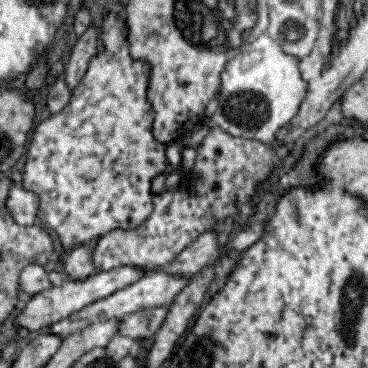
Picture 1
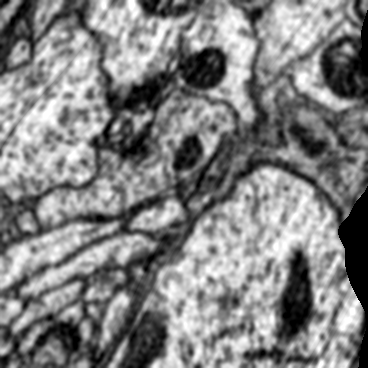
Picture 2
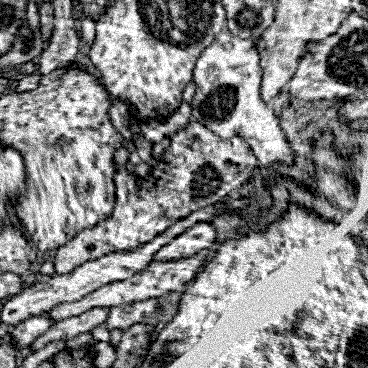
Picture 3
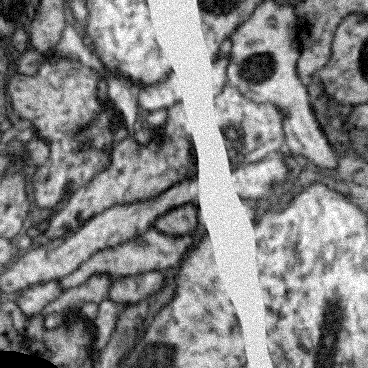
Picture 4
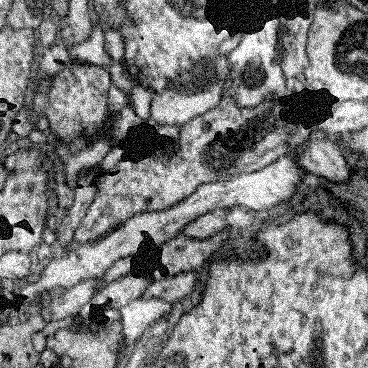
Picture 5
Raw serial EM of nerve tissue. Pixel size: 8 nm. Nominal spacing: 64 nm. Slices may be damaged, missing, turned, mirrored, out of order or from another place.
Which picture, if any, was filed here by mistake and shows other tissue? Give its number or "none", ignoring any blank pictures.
none

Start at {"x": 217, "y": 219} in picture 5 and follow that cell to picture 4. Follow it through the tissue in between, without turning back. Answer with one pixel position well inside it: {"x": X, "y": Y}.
{"x": 183, "y": 220}

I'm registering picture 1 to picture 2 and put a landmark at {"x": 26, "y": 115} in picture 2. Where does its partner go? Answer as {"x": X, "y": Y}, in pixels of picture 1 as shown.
{"x": 82, "y": 154}

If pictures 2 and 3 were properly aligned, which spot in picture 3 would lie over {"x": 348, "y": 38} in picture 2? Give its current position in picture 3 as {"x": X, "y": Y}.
{"x": 357, "y": 34}

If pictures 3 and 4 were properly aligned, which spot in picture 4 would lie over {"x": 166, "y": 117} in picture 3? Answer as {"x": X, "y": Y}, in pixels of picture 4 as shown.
{"x": 163, "y": 85}

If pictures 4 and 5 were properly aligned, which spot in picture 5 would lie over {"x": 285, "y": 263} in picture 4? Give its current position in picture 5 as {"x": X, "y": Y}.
{"x": 277, "y": 272}

